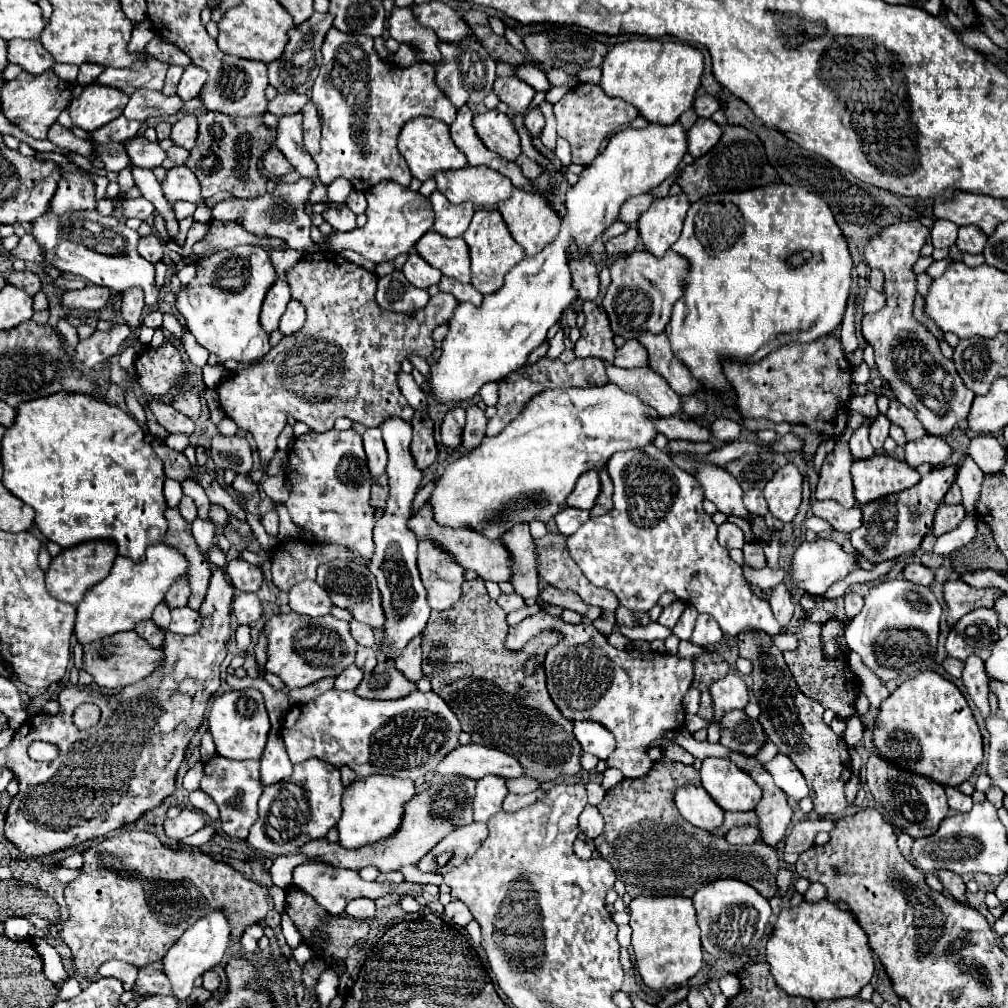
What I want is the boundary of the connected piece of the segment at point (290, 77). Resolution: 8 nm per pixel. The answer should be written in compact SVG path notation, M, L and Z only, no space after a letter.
M314 12L314 14L310 16L310 20L306 20L306 24L294 26L294 28L288 32L290 42L288 42L284 54L282 54L278 60L274 60L274 62L268 64L268 80L270 80L270 84L272 84L280 94L288 94L288 92L304 94L308 88L312 88L314 78L318 76L320 62L322 62L322 56L320 56L322 40L324 40L326 32L332 28L332 20L334 20L334 16L330 16L328 12L326 12L326 14Z

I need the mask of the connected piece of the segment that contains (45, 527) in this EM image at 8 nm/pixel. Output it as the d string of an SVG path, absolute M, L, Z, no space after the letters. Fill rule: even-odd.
M58 392L20 404L14 426L2 438L2 466L6 488L36 510L34 522L40 532L62 548L72 548L88 540L110 540L116 544L118 554L142 562L150 544L146 530L156 526L166 532L168 522L164 512L168 506L162 492L166 478L162 460L144 440L144 430L130 414L90 394Z

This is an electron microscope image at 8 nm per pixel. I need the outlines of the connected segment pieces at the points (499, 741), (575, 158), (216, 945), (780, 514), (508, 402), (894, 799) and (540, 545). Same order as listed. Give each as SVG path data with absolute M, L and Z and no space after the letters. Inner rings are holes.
M476 578L464 582L462 596L452 608L430 614L422 636L422 672L430 676L432 688L450 704L462 722L462 730L472 736L474 744L496 748L518 758L526 770L526 776L532 776L540 782L550 782L560 776L580 772L582 750L572 734L572 722L558 712L546 690L544 656L550 648L554 648L554 644L558 644L558 640L562 640L562 634L554 630L542 632L534 636L522 650L510 652L504 646L506 632L506 612L488 596L484 580Z
M580 82L574 90L564 94L562 100L554 104L554 114L558 122L558 136L570 142L572 162L588 166L598 156L602 142L614 132L630 126L630 122L638 116L638 110L628 102L606 96L598 84Z
M212 910L210 914L202 916L194 926L190 926L164 956L164 972L172 982L174 996L178 1000L190 998L194 980L202 976L206 970L220 964L228 946L230 946L230 922L222 910Z
M788 462L780 470L776 470L774 478L764 486L764 498L768 502L768 510L782 522L792 522L798 512L802 500L802 482L804 476L800 470Z
M588 357L585 359L576 358L572 362L566 364L560 362L560 360L548 360L548 358L542 358L540 362L536 362L534 366L524 366L520 368L518 372L512 372L510 376L506 376L506 380L500 382L500 390L498 390L498 414L488 422L488 428L486 428L486 434L488 436L494 436L498 432L502 432L506 428L506 424L510 420L514 420L524 404L528 404L534 394L540 394L548 388L570 388L570 386L604 386L608 382L606 378L606 372L604 372L604 364L602 360L597 357Z
M874 748L866 762L866 784L876 800L894 824L896 830L904 830L912 838L930 836L938 830L938 824L948 814L946 794L942 784L934 784L934 780L926 780L926 776L914 776L914 772L906 772L906 768L898 768L898 764L890 764L890 760L884 760L878 756L878 750Z
M548 532L546 536L534 540L534 544L538 556L538 574L544 582L560 590L574 590L588 605L592 592L606 592L606 588L590 584L578 564L574 564L562 534Z

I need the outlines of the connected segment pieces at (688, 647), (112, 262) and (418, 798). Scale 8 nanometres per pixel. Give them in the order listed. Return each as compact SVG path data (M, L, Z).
M681 640L678 646L677 656L680 658L690 658L703 654L705 651L710 652L710 650L705 650L705 648L692 644L688 640Z
M84 210L74 214L54 216L46 212L38 220L34 220L34 238L44 248L46 262L60 272L72 272L84 276L96 286L106 286L114 292L124 292L128 288L142 288L146 306L154 306L158 300L160 288L154 278L154 264L144 260L138 254L138 232L114 220L114 216L100 216L96 210Z
M444 776L438 784L434 784L434 788L414 794L412 800L404 804L400 828L390 838L380 840L378 844L368 844L368 848L356 848L356 850L342 848L338 842L328 842L326 838L312 840L310 844L304 844L300 848L300 854L308 858L318 858L332 866L350 868L350 870L360 870L364 866L376 866L382 874L396 872L402 866L416 866L418 860L422 860L444 836L448 836L458 826L472 822L472 814L468 814L472 798L474 798L474 780L466 776Z

